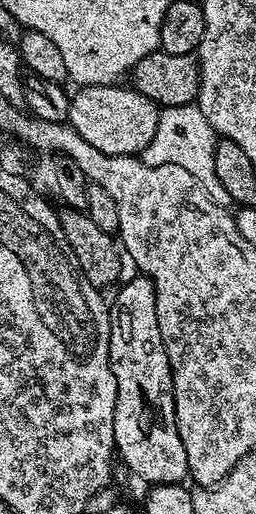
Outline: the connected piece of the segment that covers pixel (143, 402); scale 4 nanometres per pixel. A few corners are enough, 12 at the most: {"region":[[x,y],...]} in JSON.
{"region":[[146,275],[116,288],[113,442],[143,482],[189,474]]}

